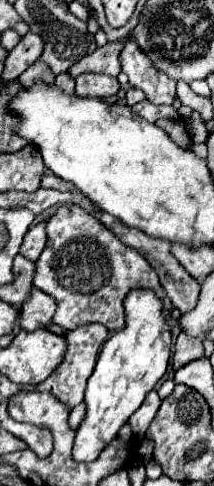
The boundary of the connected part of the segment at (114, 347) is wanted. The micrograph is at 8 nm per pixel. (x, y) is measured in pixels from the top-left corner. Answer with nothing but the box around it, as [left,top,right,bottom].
[73,288,171,462]

